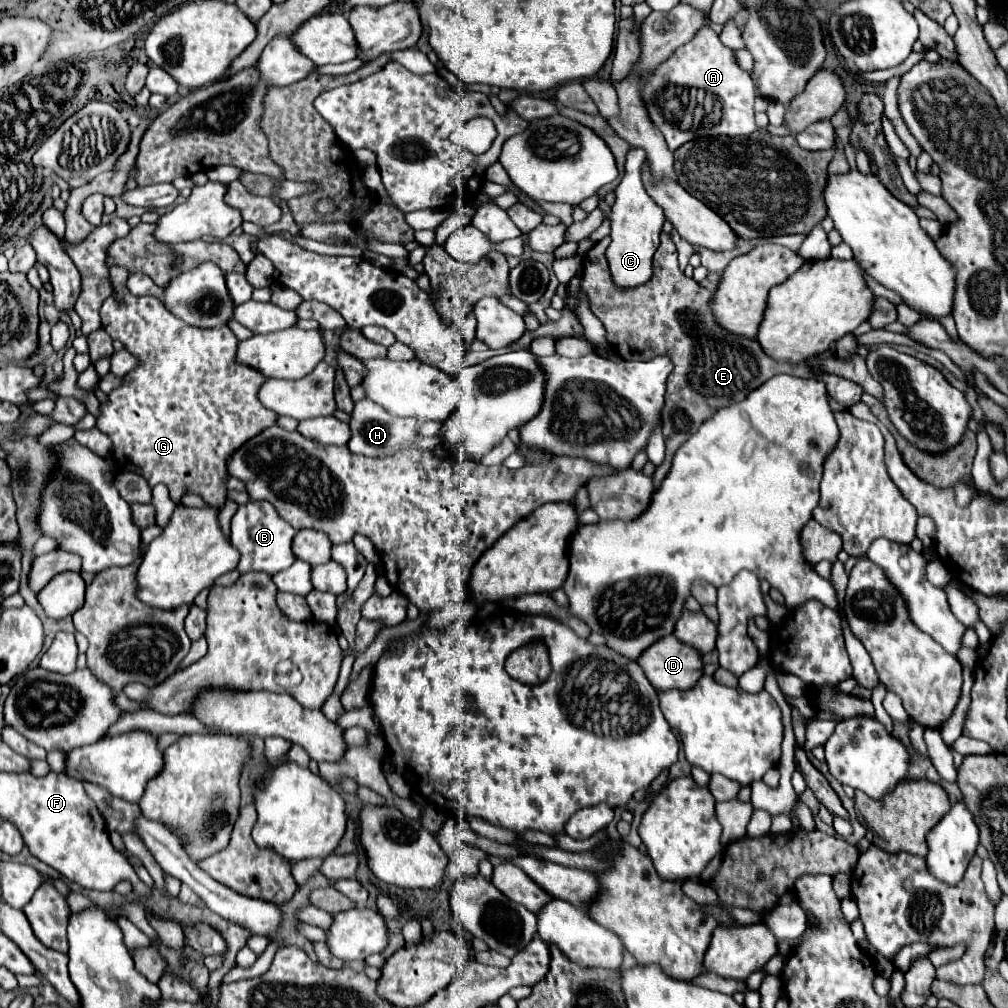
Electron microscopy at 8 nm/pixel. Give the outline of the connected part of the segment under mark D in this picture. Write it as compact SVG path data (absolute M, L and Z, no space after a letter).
M673 634L661 638L653 646L649 646L641 654L637 664L643 668L643 672L647 674L647 680L657 690L671 690L671 688L675 688L675 690L689 690L703 676L703 654L697 648L679 642Z

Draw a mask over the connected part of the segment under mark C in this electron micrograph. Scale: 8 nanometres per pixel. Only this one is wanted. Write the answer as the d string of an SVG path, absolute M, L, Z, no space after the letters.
M631 148L627 154L627 164L625 164L625 176L621 184L615 190L615 204L611 206L611 244L605 252L607 262L609 262L609 272L613 278L613 284L621 290L635 288L641 284L647 284L653 276L653 254L659 246L659 234L665 222L663 208L649 198L645 192L643 180L641 180L641 166L645 162L645 152L641 148Z

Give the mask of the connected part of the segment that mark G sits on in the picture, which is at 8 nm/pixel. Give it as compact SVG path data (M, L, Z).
M111 266L111 281L118 293L115 294L117 296L110 295L103 302L101 322L103 330L113 340L123 342L125 350L133 354L139 364L123 376L121 388L115 388L109 394L109 400L101 404L97 428L111 438L111 456L119 472L135 472L143 476L149 486L165 484L175 504L183 494L197 494L207 504L223 508L227 500L227 460L247 440L273 426L277 420L275 412L257 402L257 392L265 378L263 374L255 374L255 370L247 370L247 366L233 364L237 338L227 326L211 330L189 326L175 318L159 298L133 296L126 288L127 278L129 272L123 266Z

